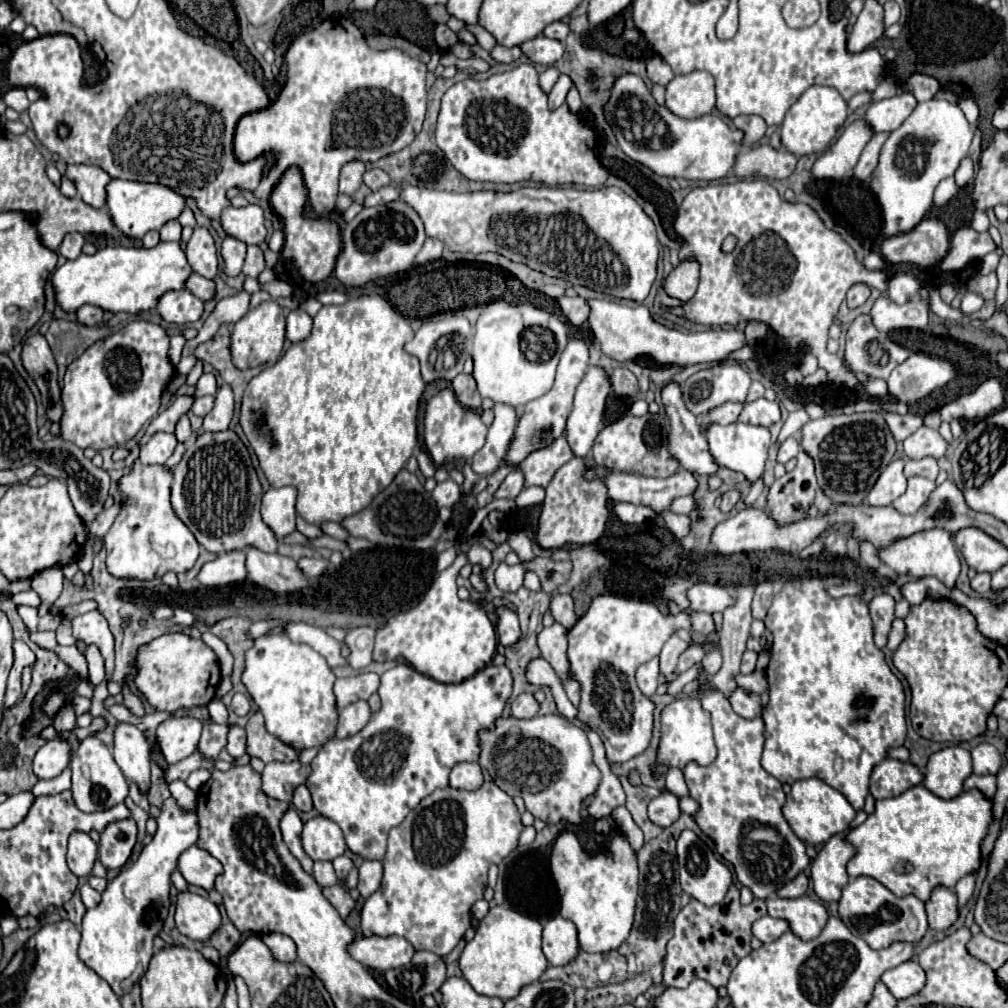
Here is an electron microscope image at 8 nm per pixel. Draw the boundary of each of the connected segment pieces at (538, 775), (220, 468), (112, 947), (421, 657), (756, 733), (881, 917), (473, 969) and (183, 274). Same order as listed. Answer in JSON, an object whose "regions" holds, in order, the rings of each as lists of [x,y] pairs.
{"regions":[[[[536,715],[532,719],[516,719],[516,717],[498,717],[494,729],[480,729],[480,755],[478,763],[492,781],[506,791],[508,795],[520,795],[526,803],[526,809],[536,817],[542,819],[546,825],[570,823],[580,825],[584,819],[580,815],[582,801],[596,793],[601,781],[601,773],[592,761],[592,749],[584,729],[576,727],[562,715]]],[[[232,429],[200,433],[174,467],[172,507],[206,551],[228,553],[256,547],[264,553],[274,553],[278,539],[272,529],[262,523],[260,505],[262,487],[252,467],[250,453]]],[[[168,797],[162,803],[156,823],[158,831],[152,837],[152,843],[142,849],[138,861],[128,863],[126,869],[108,883],[106,891],[102,893],[102,901],[94,909],[88,909],[82,919],[82,941],[78,955],[112,987],[118,997],[132,991],[132,987],[144,975],[154,953],[152,941],[168,915],[170,873],[176,869],[180,853],[198,839],[196,813],[182,809],[174,797]]],[[[456,565],[442,571],[424,599],[410,611],[394,615],[376,631],[374,661],[404,657],[416,671],[440,681],[462,683],[486,667],[496,651],[496,631],[480,603],[460,601],[456,595]]],[[[718,689],[702,697],[702,709],[712,717],[718,757],[706,767],[696,761],[684,767],[690,797],[700,805],[694,821],[714,841],[716,851],[734,865],[738,881],[748,887],[756,899],[766,899],[796,879],[796,875],[810,865],[810,859],[806,845],[794,835],[780,813],[786,799],[782,783],[760,765],[766,729],[764,719],[744,719],[736,715],[726,695]]],[[[856,877],[844,887],[838,913],[846,927],[856,937],[862,937],[872,949],[884,949],[896,941],[918,943],[928,931],[924,903],[920,903],[912,895],[900,899],[872,877]]],[[[503,905],[492,907],[480,921],[474,939],[466,943],[460,955],[462,975],[474,987],[474,991],[500,997],[502,1001],[516,997],[522,987],[536,983],[546,967],[548,961],[542,953],[542,925],[511,906],[509,909]]],[[[160,241],[152,249],[104,247],[96,255],[80,255],[78,259],[60,265],[52,275],[52,283],[56,287],[56,301],[64,311],[74,313],[80,305],[90,303],[112,313],[140,313],[156,309],[164,293],[186,289],[186,281],[192,273],[180,243]]]]}

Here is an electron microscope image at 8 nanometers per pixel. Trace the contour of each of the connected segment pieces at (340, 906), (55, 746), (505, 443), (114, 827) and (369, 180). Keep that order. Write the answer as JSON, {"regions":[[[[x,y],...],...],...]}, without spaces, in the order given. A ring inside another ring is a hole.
{"regions":[[[[338,883],[336,887],[324,887],[322,891],[324,891],[324,897],[336,907],[338,915],[340,915],[342,919],[346,919],[348,913],[354,909],[354,899],[352,899],[350,893],[346,891],[346,887]]],[[[58,737],[42,745],[34,757],[34,773],[40,779],[52,779],[60,775],[70,763],[70,743],[68,737]]],[[[496,403],[494,405],[494,421],[488,431],[488,439],[484,447],[472,457],[470,467],[480,477],[488,477],[498,471],[498,467],[504,463],[504,457],[508,453],[508,447],[512,443],[516,429],[516,411],[510,405]]],[[[134,819],[110,823],[100,835],[100,861],[108,869],[124,867],[124,863],[132,853],[136,837],[138,837],[138,829]]],[[[368,169],[368,171],[364,173],[364,183],[366,183],[372,191],[378,191],[380,187],[390,185],[392,179],[390,179],[388,173],[384,173],[382,169]]]]}

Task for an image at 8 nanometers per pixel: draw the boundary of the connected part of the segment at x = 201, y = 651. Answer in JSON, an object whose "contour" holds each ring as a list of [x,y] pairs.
{"contour":[[[164,633],[138,647],[134,655],[134,685],[156,711],[174,713],[182,707],[206,707],[218,689],[220,665],[216,653],[186,633]]]}

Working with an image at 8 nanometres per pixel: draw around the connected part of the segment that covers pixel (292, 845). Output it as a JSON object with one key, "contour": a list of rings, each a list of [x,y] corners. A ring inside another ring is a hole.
{"contour":[[[290,805],[290,809],[282,815],[280,819],[280,831],[282,831],[282,837],[284,837],[284,843],[288,845],[288,849],[292,851],[292,855],[296,859],[300,859],[302,867],[312,873],[312,859],[308,859],[308,855],[304,855],[304,849],[302,849],[302,843],[300,843],[300,831],[302,831],[302,821],[296,813],[296,809]]]}

